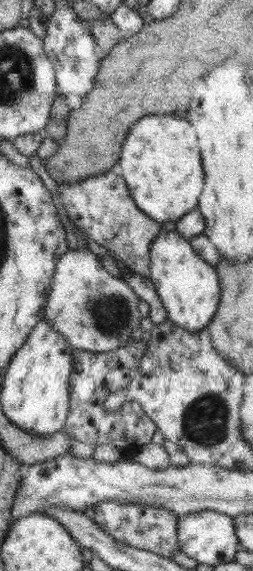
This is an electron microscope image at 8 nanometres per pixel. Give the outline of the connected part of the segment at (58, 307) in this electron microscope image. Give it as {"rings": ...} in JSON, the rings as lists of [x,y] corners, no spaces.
{"rings":[[[88,247],[73,250],[68,248],[56,265],[42,320],[54,326],[54,331],[58,331],[70,343],[72,349],[104,353],[126,346],[128,342],[134,340],[132,333],[140,329],[143,319],[139,310],[140,302],[142,300],[133,291],[131,285],[126,284],[120,276],[110,275]]]}

